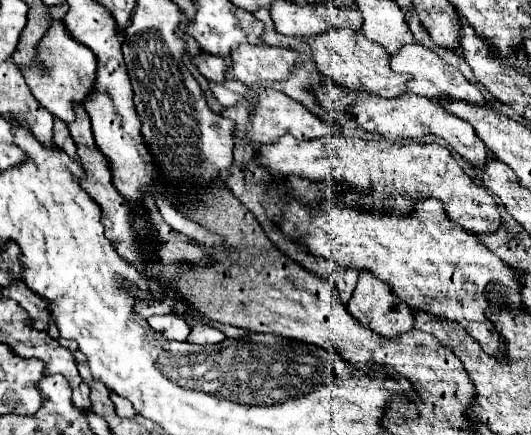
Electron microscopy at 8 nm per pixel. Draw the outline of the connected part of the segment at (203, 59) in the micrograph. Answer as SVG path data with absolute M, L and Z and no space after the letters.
M208 53L194 55L194 57L190 57L190 61L210 81L224 81L224 77L226 77L224 73L226 73L226 69L232 64L230 58L224 59L224 57L216 57L216 55L208 55Z

